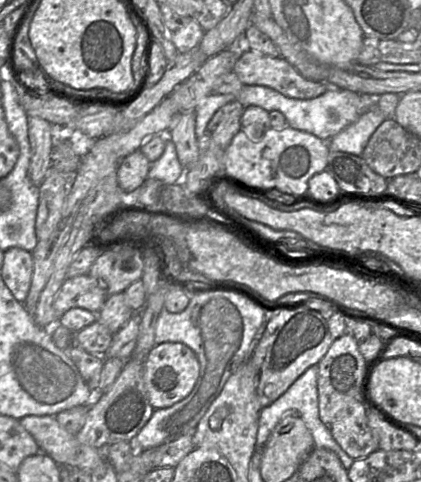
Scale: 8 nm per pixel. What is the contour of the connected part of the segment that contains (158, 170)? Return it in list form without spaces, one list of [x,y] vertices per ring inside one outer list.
[[[166,136],[165,150],[158,160],[150,163],[147,178],[158,180],[166,186],[182,183],[184,173],[185,169],[178,159],[176,147]]]

